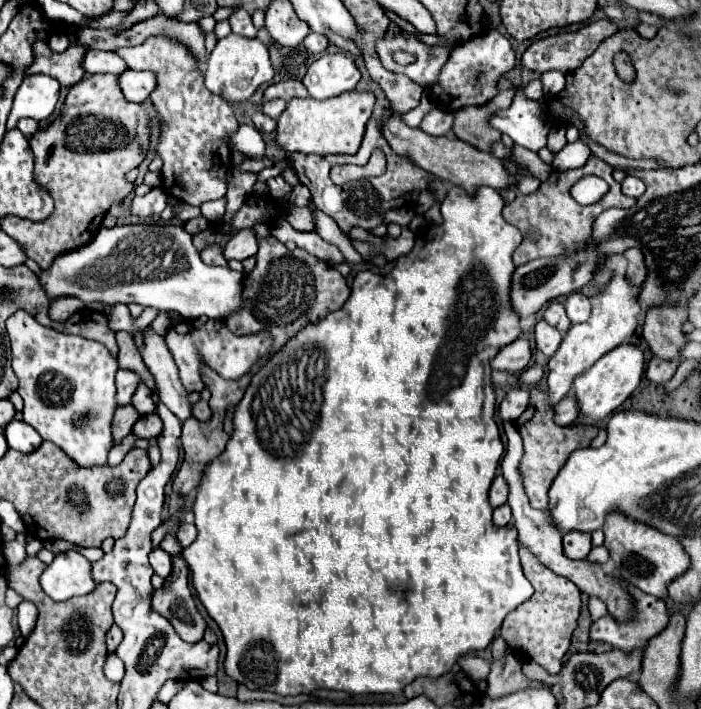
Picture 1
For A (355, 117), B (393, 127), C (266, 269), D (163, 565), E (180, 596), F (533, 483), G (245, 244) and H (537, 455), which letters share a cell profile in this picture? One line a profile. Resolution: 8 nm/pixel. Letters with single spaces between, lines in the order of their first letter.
A
B
C
D
E
F H
G

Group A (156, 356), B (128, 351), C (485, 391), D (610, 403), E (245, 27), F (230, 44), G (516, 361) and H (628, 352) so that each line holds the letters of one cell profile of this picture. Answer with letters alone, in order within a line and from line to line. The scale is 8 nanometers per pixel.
A
B
C
D H
E
F
G

